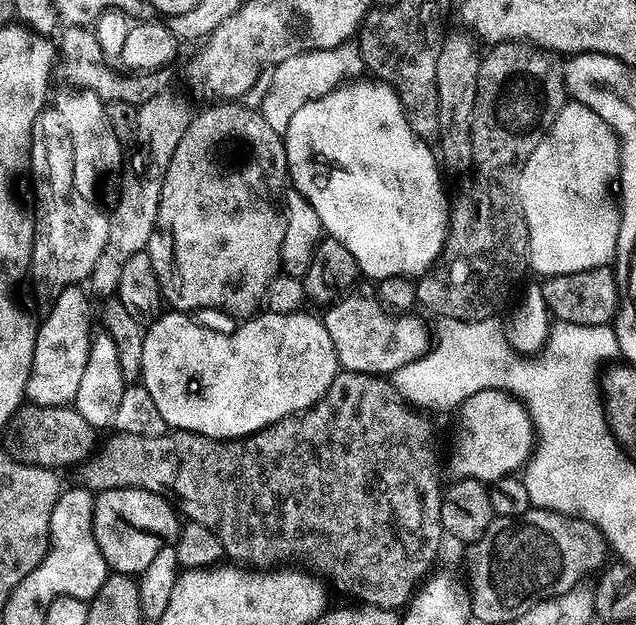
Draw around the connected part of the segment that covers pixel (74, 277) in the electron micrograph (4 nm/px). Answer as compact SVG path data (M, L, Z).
M45 107L38 118L34 118L31 172L32 184L36 187L36 229L32 243L30 280L33 280L32 288L36 291L37 302L48 306L58 298L62 290L91 277L106 246L108 217L91 204L91 199L64 200L74 192L74 150L70 134L62 122L62 114L58 114L55 107Z

